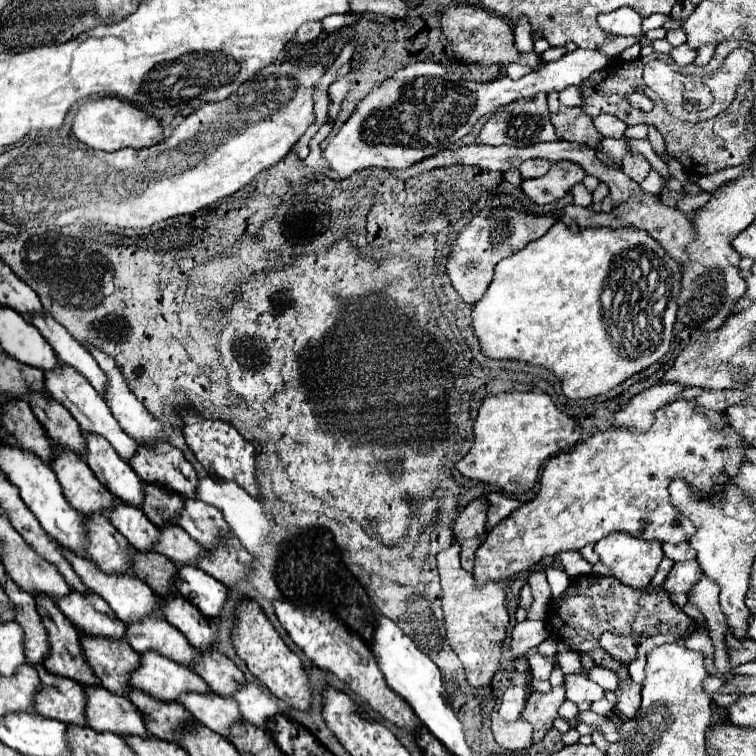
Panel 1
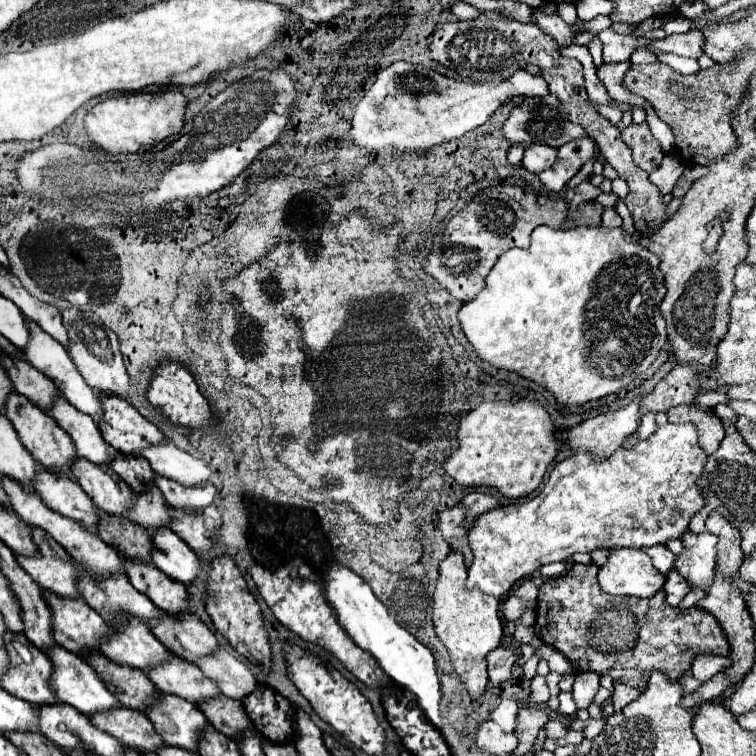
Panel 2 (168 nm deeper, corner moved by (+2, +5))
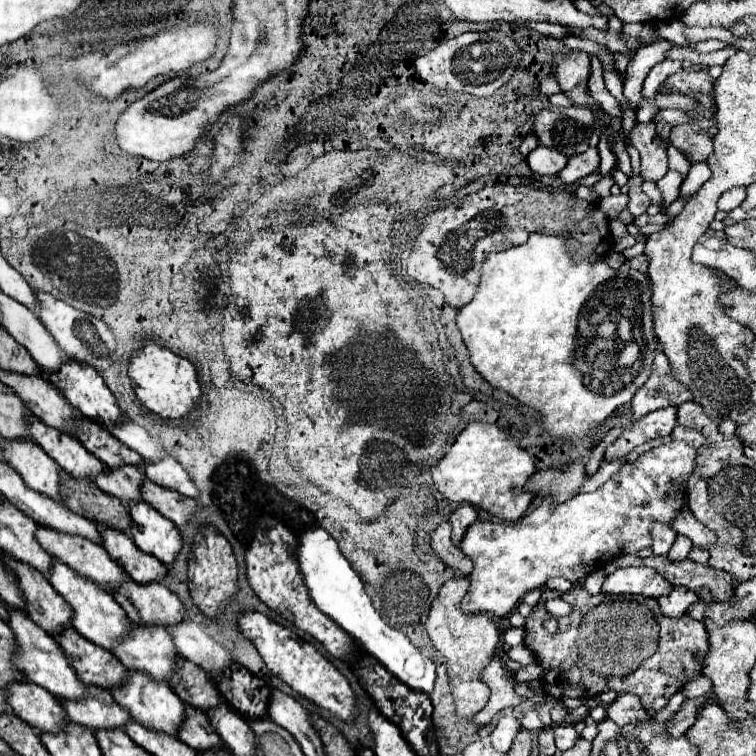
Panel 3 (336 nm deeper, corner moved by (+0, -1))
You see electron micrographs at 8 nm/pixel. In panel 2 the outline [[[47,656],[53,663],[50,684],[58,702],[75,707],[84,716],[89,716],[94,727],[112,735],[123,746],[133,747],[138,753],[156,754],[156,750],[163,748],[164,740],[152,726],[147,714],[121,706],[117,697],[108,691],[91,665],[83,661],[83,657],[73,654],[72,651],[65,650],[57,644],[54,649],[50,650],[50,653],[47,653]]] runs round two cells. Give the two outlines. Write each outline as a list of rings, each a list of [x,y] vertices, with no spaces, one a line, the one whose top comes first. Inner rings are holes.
[[[55,644],[54,649],[50,650],[50,653],[47,653],[47,656],[53,663],[50,684],[58,702],[75,707],[84,716],[107,713],[111,709],[121,707],[117,697],[108,691],[104,682],[100,680],[100,676],[91,665],[88,665],[88,662],[83,661],[83,657],[73,654],[72,651],[65,650],[57,644]]]
[[[121,706],[107,713],[92,714],[89,719],[94,727],[112,735],[123,746],[133,747],[138,753],[156,754],[156,750],[165,745],[146,713]]]

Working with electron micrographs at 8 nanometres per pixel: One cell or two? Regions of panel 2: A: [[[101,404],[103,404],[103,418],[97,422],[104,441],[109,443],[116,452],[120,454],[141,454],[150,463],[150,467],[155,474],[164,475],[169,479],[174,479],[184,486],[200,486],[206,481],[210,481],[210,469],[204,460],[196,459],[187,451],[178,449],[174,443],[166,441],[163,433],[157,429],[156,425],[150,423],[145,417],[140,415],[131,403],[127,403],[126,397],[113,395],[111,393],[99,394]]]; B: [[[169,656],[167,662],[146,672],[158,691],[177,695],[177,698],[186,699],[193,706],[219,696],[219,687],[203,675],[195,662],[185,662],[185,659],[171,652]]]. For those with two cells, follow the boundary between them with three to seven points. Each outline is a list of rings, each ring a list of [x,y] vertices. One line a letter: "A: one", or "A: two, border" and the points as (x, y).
A: two, border (165, 440), (153, 445), (146, 445), (139, 453)
B: one

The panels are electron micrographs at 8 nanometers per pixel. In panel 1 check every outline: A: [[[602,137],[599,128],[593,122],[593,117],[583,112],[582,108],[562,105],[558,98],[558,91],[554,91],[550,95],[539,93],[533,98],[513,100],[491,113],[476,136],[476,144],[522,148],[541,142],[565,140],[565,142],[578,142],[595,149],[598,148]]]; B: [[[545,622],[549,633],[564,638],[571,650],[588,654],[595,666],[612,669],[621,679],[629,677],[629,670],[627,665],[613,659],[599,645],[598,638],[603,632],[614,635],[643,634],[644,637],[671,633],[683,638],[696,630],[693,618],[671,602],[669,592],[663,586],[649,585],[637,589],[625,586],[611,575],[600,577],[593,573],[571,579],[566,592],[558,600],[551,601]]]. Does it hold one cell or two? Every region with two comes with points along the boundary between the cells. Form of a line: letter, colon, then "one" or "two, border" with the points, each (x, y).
A: two, border (547, 95), (546, 105), (549, 112), (549, 120), (560, 139)
B: one

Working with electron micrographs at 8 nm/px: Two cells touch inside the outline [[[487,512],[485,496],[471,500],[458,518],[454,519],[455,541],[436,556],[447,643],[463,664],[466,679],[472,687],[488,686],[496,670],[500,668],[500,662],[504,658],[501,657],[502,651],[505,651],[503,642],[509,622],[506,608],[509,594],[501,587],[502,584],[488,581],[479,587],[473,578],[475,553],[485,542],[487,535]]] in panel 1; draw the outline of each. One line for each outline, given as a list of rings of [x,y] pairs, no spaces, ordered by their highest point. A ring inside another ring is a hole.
[[[479,496],[471,500],[454,519],[453,531],[455,541],[461,547],[461,565],[468,573],[473,573],[476,550],[486,539],[487,512],[485,496]]]
[[[453,541],[450,547],[441,550],[436,556],[445,633],[447,643],[463,664],[468,683],[472,687],[486,687],[504,658],[501,656],[502,651],[505,651],[503,642],[509,622],[506,608],[509,594],[504,591],[500,582],[488,581],[481,587],[477,586],[473,573],[462,568],[460,554],[460,543]]]

